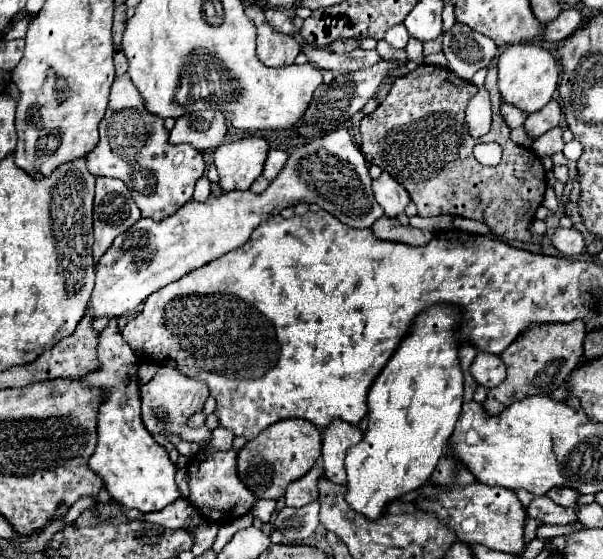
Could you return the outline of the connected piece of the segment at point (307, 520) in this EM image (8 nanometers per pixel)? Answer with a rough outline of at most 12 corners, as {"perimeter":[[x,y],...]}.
{"perimeter":[[318,502],[286,506],[276,530],[292,542],[308,538],[320,524]]}

